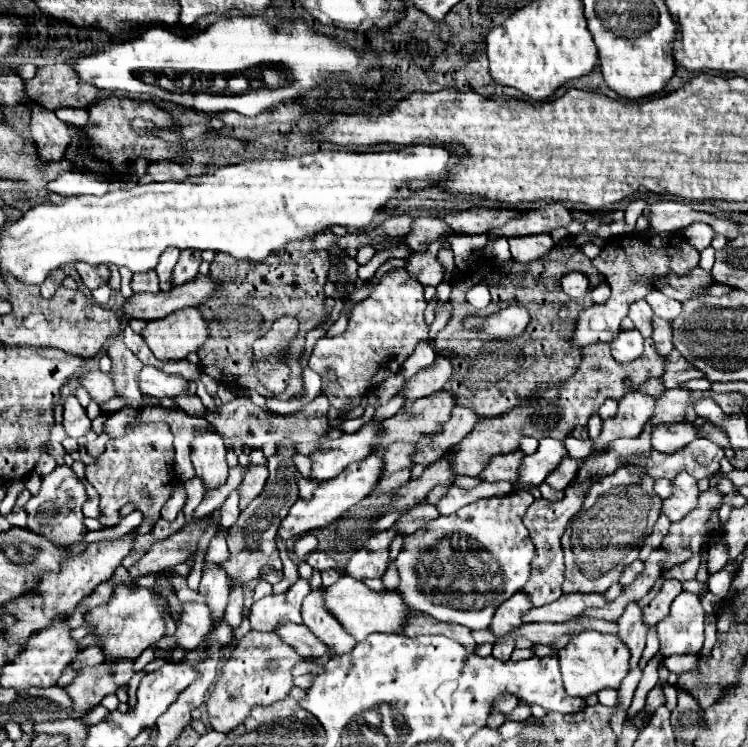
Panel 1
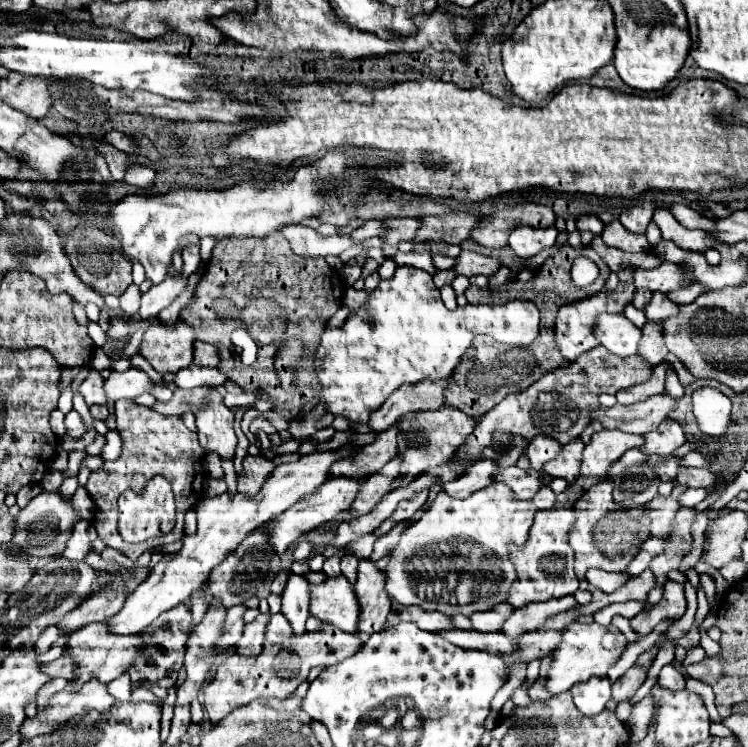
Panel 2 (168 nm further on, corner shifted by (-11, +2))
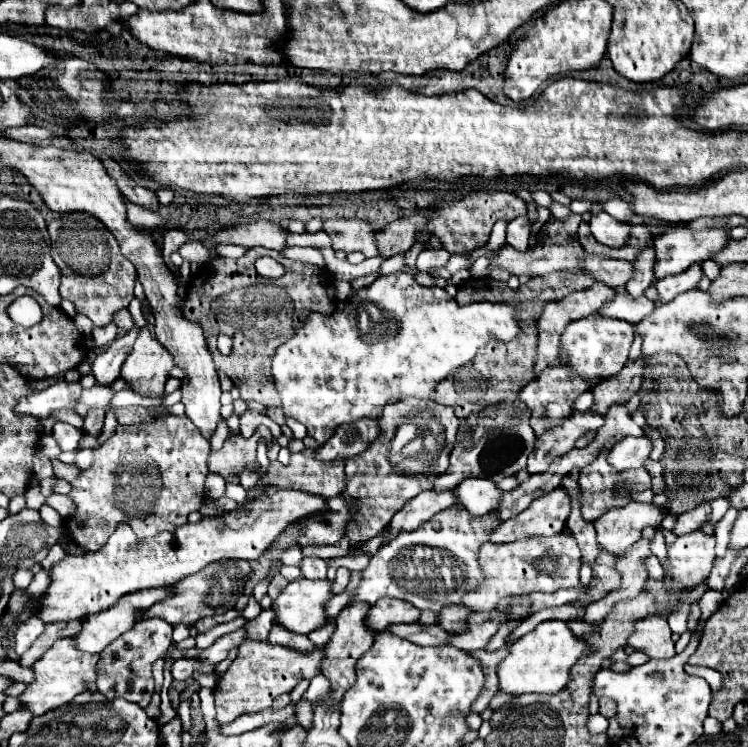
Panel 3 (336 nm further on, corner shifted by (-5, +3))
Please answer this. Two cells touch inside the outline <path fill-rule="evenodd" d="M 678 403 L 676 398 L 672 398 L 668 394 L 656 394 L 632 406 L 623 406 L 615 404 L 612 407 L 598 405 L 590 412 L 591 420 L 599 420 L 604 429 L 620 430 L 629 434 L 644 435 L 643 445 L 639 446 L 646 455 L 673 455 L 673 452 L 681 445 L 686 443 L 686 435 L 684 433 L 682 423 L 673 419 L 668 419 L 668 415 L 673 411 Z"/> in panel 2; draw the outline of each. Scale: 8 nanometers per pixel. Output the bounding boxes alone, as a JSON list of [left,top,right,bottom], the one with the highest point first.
[[590,394,678,435],[639,419,686,455]]

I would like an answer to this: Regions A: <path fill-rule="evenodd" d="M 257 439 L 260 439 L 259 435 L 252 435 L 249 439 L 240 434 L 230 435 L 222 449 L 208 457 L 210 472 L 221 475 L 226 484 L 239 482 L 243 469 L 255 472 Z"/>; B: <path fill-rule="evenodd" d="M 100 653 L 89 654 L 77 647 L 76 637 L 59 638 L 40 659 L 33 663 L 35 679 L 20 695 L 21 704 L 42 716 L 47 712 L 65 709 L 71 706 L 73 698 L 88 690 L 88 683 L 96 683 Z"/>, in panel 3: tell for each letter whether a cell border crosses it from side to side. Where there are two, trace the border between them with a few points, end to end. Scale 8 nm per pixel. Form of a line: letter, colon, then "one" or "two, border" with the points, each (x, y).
A: one
B: one

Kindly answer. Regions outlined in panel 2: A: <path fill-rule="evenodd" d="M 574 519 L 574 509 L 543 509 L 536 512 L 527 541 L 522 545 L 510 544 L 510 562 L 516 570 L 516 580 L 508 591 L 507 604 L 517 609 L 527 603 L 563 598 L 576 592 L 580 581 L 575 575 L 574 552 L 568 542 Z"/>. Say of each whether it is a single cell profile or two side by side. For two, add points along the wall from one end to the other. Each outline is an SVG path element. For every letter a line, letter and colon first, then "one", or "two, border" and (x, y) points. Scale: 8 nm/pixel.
A: one

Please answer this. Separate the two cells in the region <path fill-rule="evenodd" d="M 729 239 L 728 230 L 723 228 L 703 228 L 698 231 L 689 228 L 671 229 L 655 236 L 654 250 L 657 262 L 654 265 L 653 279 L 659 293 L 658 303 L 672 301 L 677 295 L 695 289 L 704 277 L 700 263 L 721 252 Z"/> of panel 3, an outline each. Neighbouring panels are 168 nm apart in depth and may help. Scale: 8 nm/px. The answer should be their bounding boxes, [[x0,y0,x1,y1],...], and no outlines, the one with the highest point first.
[[653,228,729,279],[654,263,704,303]]

